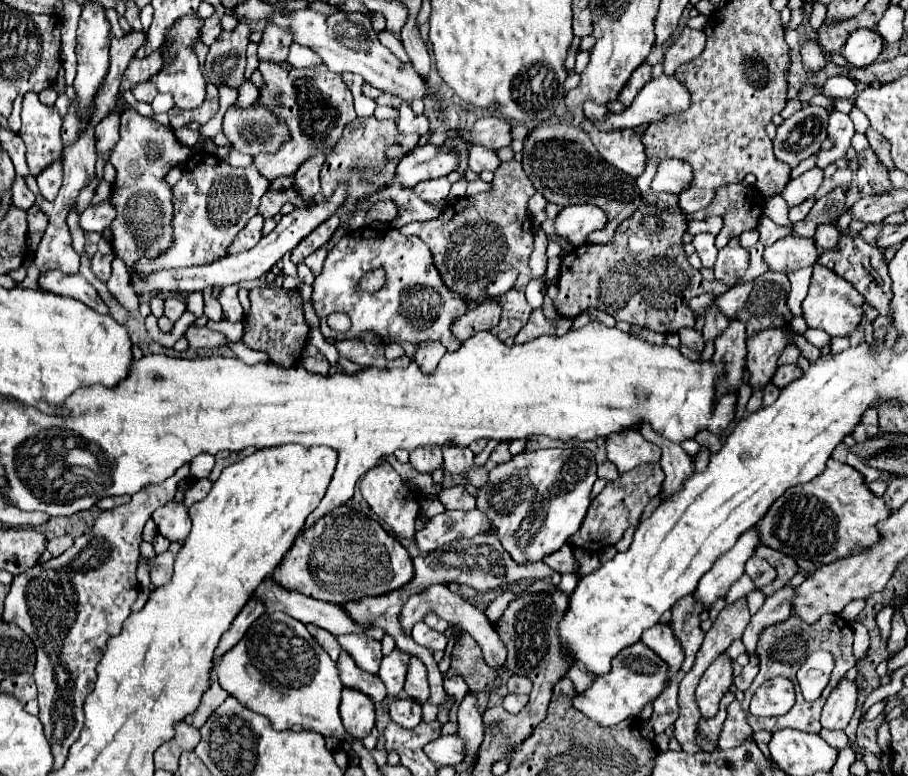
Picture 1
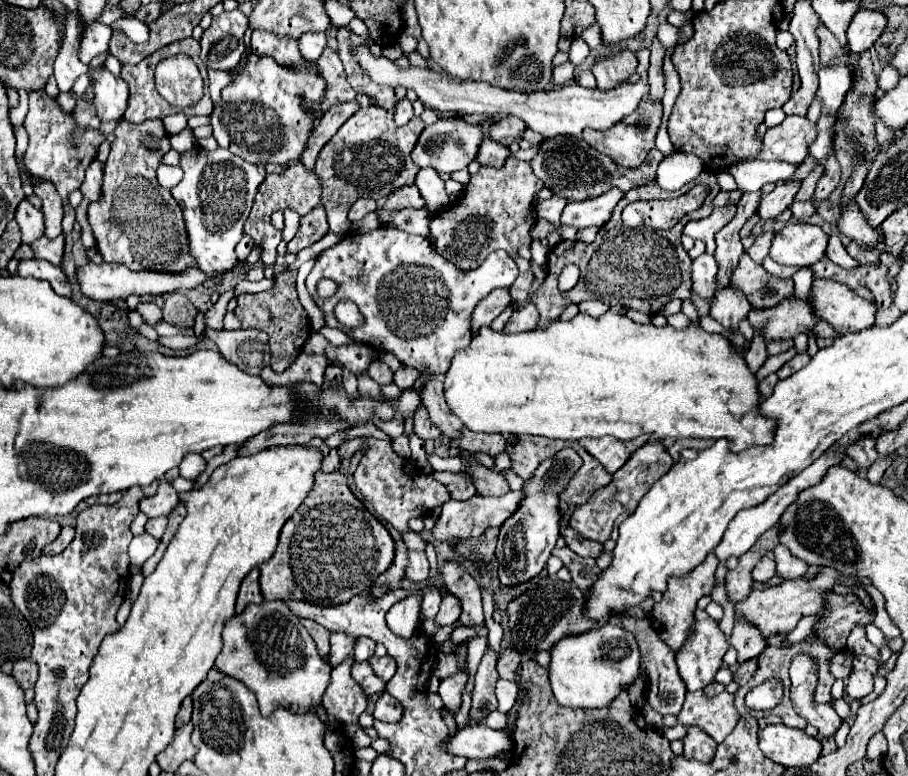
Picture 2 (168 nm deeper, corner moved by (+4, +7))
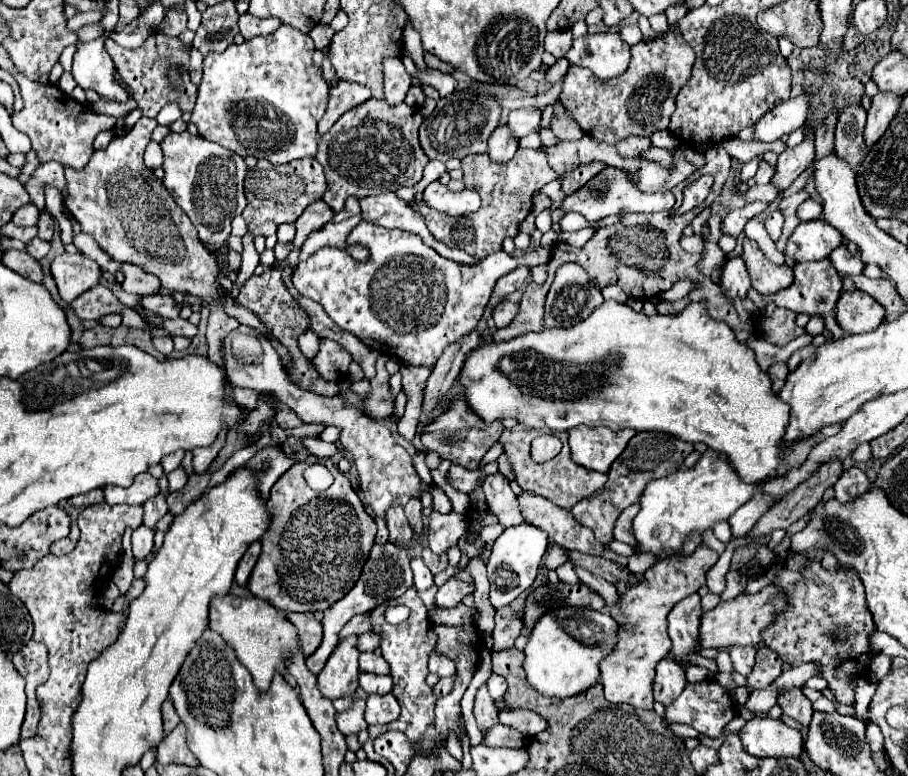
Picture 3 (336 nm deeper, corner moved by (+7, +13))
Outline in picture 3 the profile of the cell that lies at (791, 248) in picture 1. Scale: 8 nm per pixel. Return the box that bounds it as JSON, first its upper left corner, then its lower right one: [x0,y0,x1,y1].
[785,220,843,262]

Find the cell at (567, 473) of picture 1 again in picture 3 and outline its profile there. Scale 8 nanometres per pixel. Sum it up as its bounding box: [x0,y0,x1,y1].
[487,524,547,608]

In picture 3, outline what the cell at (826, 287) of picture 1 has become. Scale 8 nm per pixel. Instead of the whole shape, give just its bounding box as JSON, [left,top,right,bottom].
[835,290,885,334]

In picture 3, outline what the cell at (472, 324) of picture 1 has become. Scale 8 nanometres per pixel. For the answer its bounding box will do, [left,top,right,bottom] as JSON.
[489,266,531,306]

